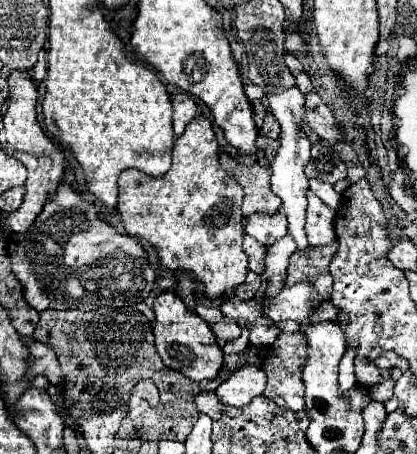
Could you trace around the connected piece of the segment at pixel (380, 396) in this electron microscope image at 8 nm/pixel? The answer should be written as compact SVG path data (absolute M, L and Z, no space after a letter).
M384 378L378 386L371 390L370 395L374 401L384 403L386 400L392 398L393 388L394 381L391 378Z

